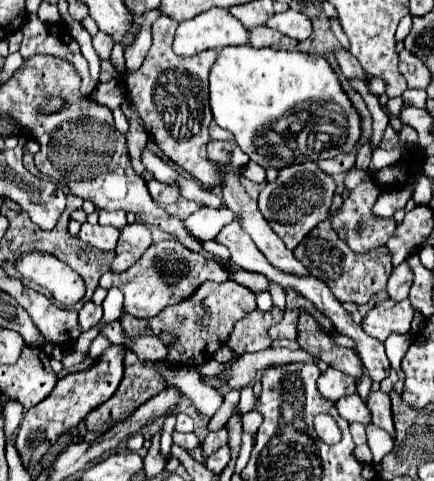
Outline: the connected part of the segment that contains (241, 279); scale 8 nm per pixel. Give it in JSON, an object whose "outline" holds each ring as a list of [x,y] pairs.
{"outline":[[[232,268],[232,280],[236,280],[238,284],[244,284],[246,288],[250,288],[252,292],[260,292],[260,290],[268,290],[268,280],[266,276],[260,276],[256,272],[244,272],[240,268]]]}

